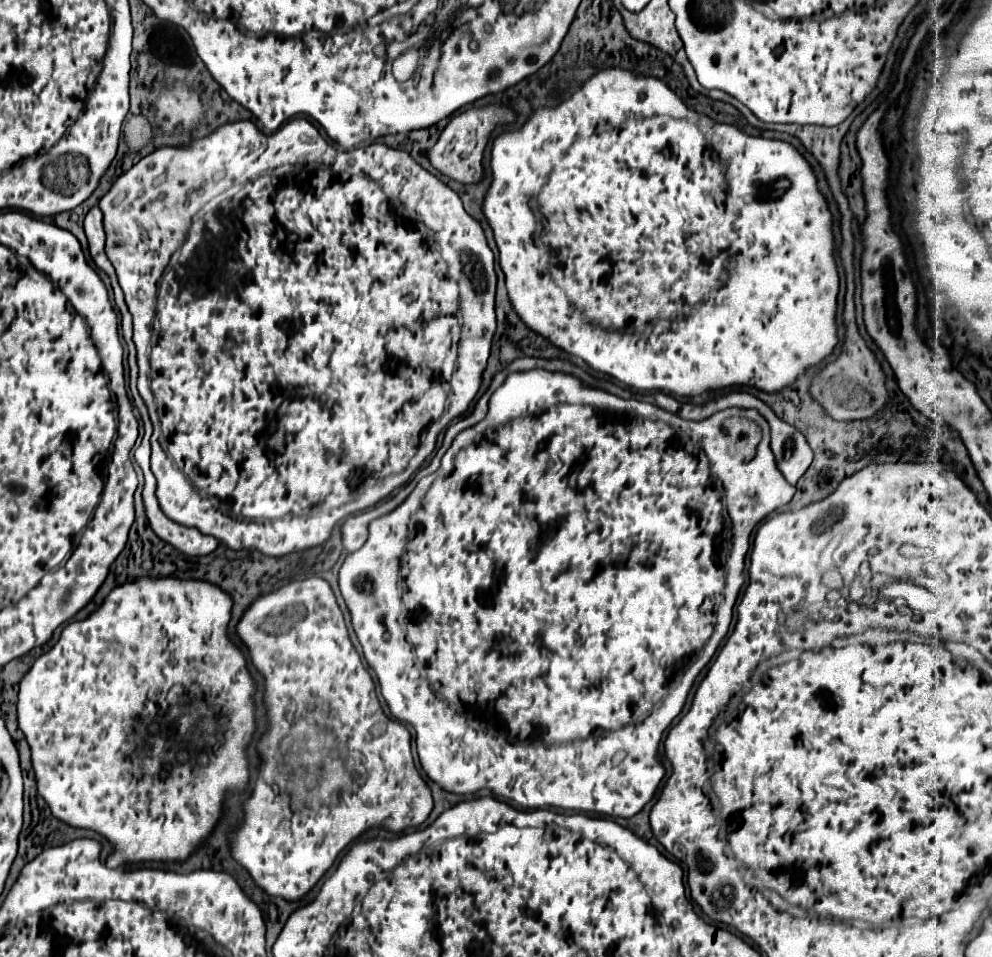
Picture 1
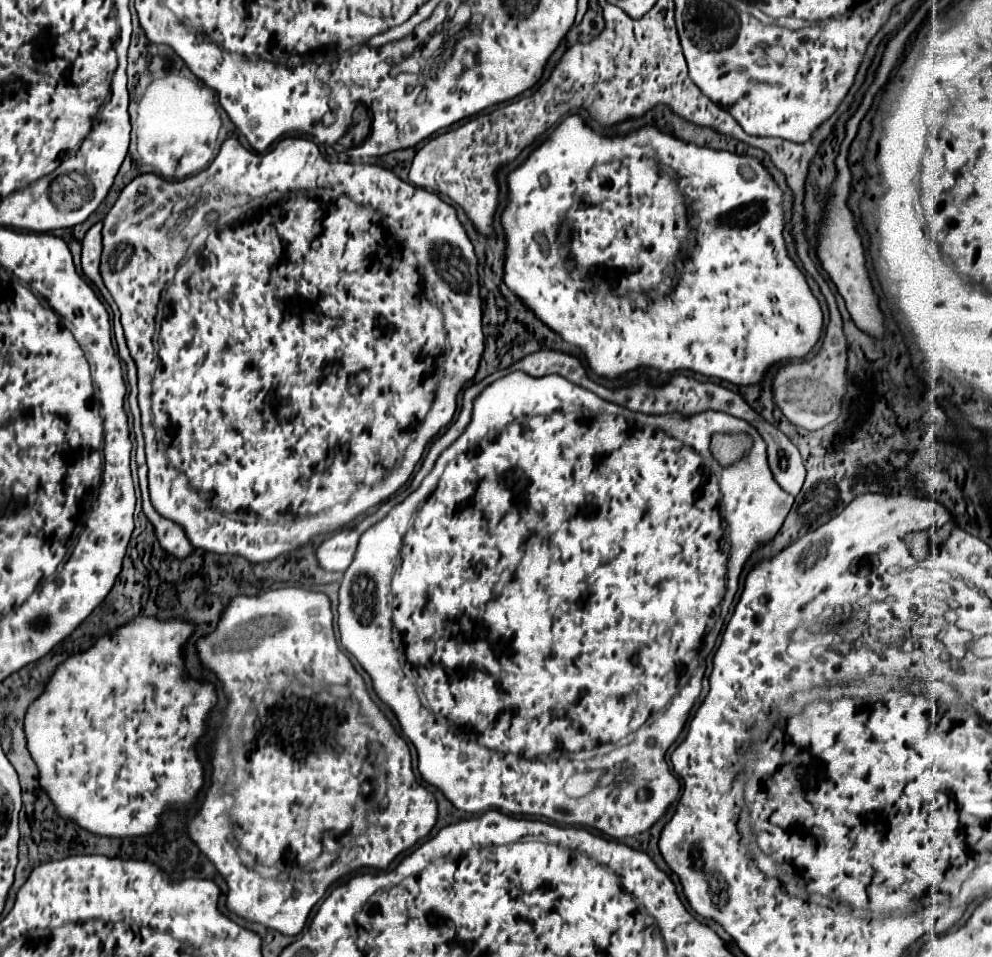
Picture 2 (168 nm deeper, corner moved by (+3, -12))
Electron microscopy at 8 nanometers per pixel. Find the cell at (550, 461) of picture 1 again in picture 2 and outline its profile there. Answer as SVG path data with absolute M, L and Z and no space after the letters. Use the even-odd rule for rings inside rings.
M513 371L513 373L509 373L509 375L505 375L505 377L501 377L501 379L497 379L497 381L493 381L493 383L491 383L491 385L487 385L487 387L485 387L485 389L483 389L483 391L481 391L481 395L479 395L479 397L477 397L477 399L475 399L475 401L473 401L473 415L471 415L471 423L469 423L469 425L467 425L467 429L465 429L465 431L463 431L463 435L461 435L461 437L459 437L459 439L457 439L457 441L455 441L455 443L453 443L453 445L451 445L451 447L447 447L447 449L445 449L445 451L443 451L443 453L441 453L441 455L439 455L439 459L437 459L437 461L435 461L435 467L433 467L433 471L431 471L431 473L429 473L429 475L427 475L427 477L425 477L425 479L423 479L423 483L421 483L421 485L419 485L419 489L417 489L417 491L413 491L413 493L411 493L411 495L409 495L409 497L407 497L407 499L405 499L405 501L403 501L403 503L399 503L399 505L395 505L395 507L393 507L393 509L391 509L391 511L389 511L389 513L387 513L387 517L385 517L385 519L381 519L381 521L377 521L377 523L375 523L375 525L371 525L371 527L369 527L369 529L367 529L367 531L365 531L365 533L363 533L363 535L361 535L361 539L359 539L359 545L357 545L357 553L355 553L355 557L353 557L353 563L351 563L351 565L349 565L349 569L347 569L347 571L345 571L345 575L343 575L343 581L341 581L341 589L339 589L339 633L341 633L341 643L343 643L343 647L345 647L345 649L347 649L347 651L349 651L349 653L351 653L351 655L353 655L353 657L355 657L355 659L357 659L357 661L359 661L359 663L361 663L361 667L363 667L363 669L365 669L365 671L367 671L367 673L369 673L369 675L371 675L371 679L373 679L373 687L375 687L375 691L377 691L377 695L379 695L379 697L381 697L381 701L385 701L385 703L387 703L387 705L389 705L389 707L391 707L391 709L393 709L393 713L395 713L395 715L397 715L397 719L399 719L399 723L401 723L401 729L402 729L402 732L403 732L403 734L404 734L404 735L407 735L407 737L409 737L409 739L411 739L411 743L413 743L413 745L415 745L415 749L417 749L417 755L419 755L419 773L421 773L421 775L423 775L423 779L425 779L425 781L427 781L427 783L431 783L431 785L435 785L435 787L437 787L437 789L441 789L441 791L443 791L443 793L445 793L445 797L447 797L447 799L449 799L449 801L451 801L451 803L453 803L453 805L455 805L455 807L457 807L457 809L461 809L461 811L467 811L467 813L479 813L479 811L481 811L481 809L483 809L483 811L487 811L487 809L499 809L499 811L503 811L503 813L513 813L513 815L543 815L543 817L547 817L547 819L551 819L551 821L557 821L557 823L563 823L563 825L585 825L585 827L591 827L591 829L597 829L597 831L601 831L601 833L605 833L605 835L611 835L611 837L615 837L615 839L625 839L625 837L633 837L633 835L639 835L639 833L643 833L643 831L649 831L649 829L651 829L651 827L653 827L653 825L655 825L655 823L657 823L657 821L659 821L659 819L661 819L661 817L663 817L663 815L665 815L665 813L667 813L667 809L669 809L669 805L671 805L671 803L673 803L673 801L675 801L675 799L677 799L677 797L679 797L679 781L677 781L677 779L675 779L675 777L673 777L673 775L671 775L671 771L669 771L669 767L667 767L667 763L665 763L665 753L667 753L667 749L669 749L669 747L671 747L671 743L673 743L673 741L675 741L675 739L677 739L677 737L679 737L679 733L681 733L681 731L683 731L683 725L685 725L685 721L687 721L687 719L689 719L689 713L691 713L691 709L693 709L693 705L695 705L695 701L697 701L697 697L699 697L699 693L701 693L701 681L703 681L703 673L705 673L705 659L707 659L707 655L709 655L709 653L711 653L711 649L713 649L713 641L715 641L715 635L717 635L717 633L719 633L719 629L721 629L721 623L723 623L723 621L721 621L721 619L723 619L723 605L725 605L725 603L723 603L723 601L725 601L725 599L727 599L727 597L729 597L729 589L737 589L737 583L739 583L739 575L741 575L741 571L743 571L743 567L745 567L745 563L747 563L747 559L749 559L749 557L751 557L751 553L753 553L753 551L755 551L755 549L759 549L759 547L761 547L761 545L765 545L765 543L769 543L769 541L771 541L771 539L773 539L773 537L775 537L775 535L777 535L777 531L779 531L779 529L781 529L781 525L783 525L783 521L785 521L785 517L787 517L787 513L789 513L789 509L791 509L791 505L793 505L793 497L791 497L791 495L789 495L789 493L785 493L785 491L781 491L781 487L779 487L779 485L777 485L777 481L775 481L775 479L773 479L773 475L771 475L771 469L769 469L769 465L767 465L767 445L765 445L765 441L763 441L763 437L761 437L761 435L759 435L759 433L757 433L757 429L753 429L753 425L749 425L749 423L747 423L747 421L741 421L741 419L737 419L737 417L733 417L733 415L725 415L725 413L719 413L719 411L707 411L707 413L695 413L695 415L689 415L689 417L683 417L683 415L681 415L681 413L665 413L665 415L643 415L643 413L637 413L637 411L629 411L629 409L627 409L627 407L623 407L623 405L617 405L617 403L609 403L609 401L603 401L603 399L599 399L599 397L597 397L597 395L595 395L595 393L589 393L589 391L587 391L587 389L581 389L581 387L577 387L577 385L573 385L573 383L571 383L571 381L567 381L567 379L565 379L565 377L557 377L557 375L549 375L549 377L539 377L539 379L535 379L535 377L529 377L529 375L527 375L527 373L521 373L521 371ZM667 433L669 433L669 435L671 435L671 437L669 437L669 435L667 435ZM715 433L747 433L747 435L749 435L749 437L751 437L751 439L753 439L753 447L751 447L751 451L749 451L749 453L747 453L747 455L745 455L745 457L741 457L741 459L739 459L739 461L735 461L735 463L733 463L733 465L729 465L729 467L721 467L721 465L719 465L719 467L717 467L717 469L713 469L713 465L717 465L717 463L715 463L715 461L713 461L713 459L711 459L711 453L709 453L709 443L711 443L711 437L713 437L713 435L715 435ZM487 435L497 435L497 437L487 437ZM483 437L485 437L485 441L481 441L481 439L483 439ZM675 437L677 437L677 439L679 439L679 441L677 441L677 439L675 439ZM479 441L481 441L481 445L477 445L477 443L479 443ZM681 441L683 441L683 443L685 443L685 445L683 445L683 447L681 447ZM475 445L477 445L477 449L473 449L473 453L465 453L465 451L469 451L469 449L471 449L471 447L475 447ZM705 445L707 445L707 447L705 447ZM689 447L693 447L693 449L689 449ZM457 455L461 455L461 457L457 457ZM451 459L453 459L453 461L451 461ZM447 463L449 463L449 465L447 465ZM441 469L443 469L443 473L441 473ZM439 477L441 477L441 481L439 481ZM717 477L721 477L721 495L723 495L723 497L709 497L709 493L711 493L711 489L717 489ZM709 481L713 481L713 485L709 485ZM433 485L437 485L437 487L435 487L435 489L433 489ZM709 487L711 487L711 489L709 489ZM429 493L431 493L431 495L429 495ZM425 497L427 497L427 499L425 499ZM423 499L425 499L425 501L423 501ZM419 503L421 503L421 505L419 505ZM729 503L731 503L731 505L729 505ZM415 511L417 511L417 513L415 513ZM413 513L415 513L415 517L413 517ZM403 535L405 535L405 537L403 537ZM401 537L403 537L403 541L401 541ZM713 541L727 541L727 549L725 549L725 551L723 551L723 553L725 553L725 563L717 563L717 547L719 547L719 545L715 545L715 543L713 543ZM699 559L701 559L701 563L699 563ZM717 565L719 565L719 567L717 567ZM723 565L725 565L725 571L719 571L719 573L717 573L717 569L723 569ZM385 605L389 605L389 621L393 621L393 625L395 625L395 629L397 629L397 631L399 631L399 633L401 633L401 641L403 641L403 655L405 655L405 663L407 663L407 665L411 665L411 669L413 669L413 671L415 671L415 673L417 673L417 687L419 687L419 689L421 689L421 691L423 691L423 695L425 695L425 699L427 699L427 705L423 705L423 703L421 703L421 699L419 699L419 695L417 695L417 687L415 687L415 685L413 685L413 681L411 681L411 679L409 679L409 677L407 677L407 675L405 675L405 671L403 671L403 663L401 663L401 653L399 653L399 649L397 649L397 647L395 647L395 645L393 645L393 649L385 649ZM627 737L629 737L629 743L631 743L631 763L633 763L633 765L635 765L635 771L633 771L633 777L627 777L627 779L625 779L625 781L619 781L619 783L611 783L611 785L607 785L607 787L605 787L605 789L595 789L595 791L591 791L591 793L587 793L587 795L585 795L585 797L579 797L579 799L573 799L573 797L569 797L569 795L565 795L565 789L563 789L563 787L565 787L565 781L567 781L567 779L569 779L569 777L571 777L571 775L573 775L573 773L575 773L575 771L579 771L579 765L577 765L577 763L579 763L579 761L575 761L575 759L567 759L567 757L565 757L565 755L567 755L567 753L577 753L577 751L581 751L581 749L585 749L585 747L587 747L587 745L603 745L603 743L617 743L617 741L621 741L621 739L627 739Z

